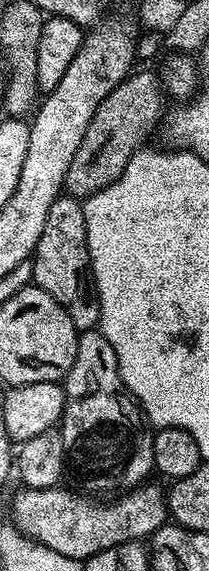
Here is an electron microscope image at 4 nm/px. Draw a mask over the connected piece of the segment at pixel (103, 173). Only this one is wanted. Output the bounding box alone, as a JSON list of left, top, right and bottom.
[64,70,163,198]

